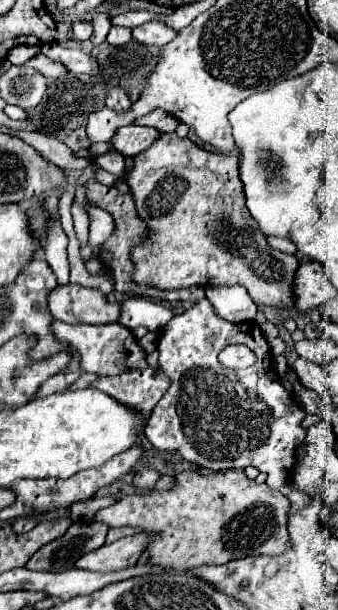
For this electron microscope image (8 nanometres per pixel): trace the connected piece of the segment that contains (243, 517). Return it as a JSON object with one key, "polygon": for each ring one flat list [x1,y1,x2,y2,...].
{"polygon":[[229,469,224,473,200,475,200,473,178,473,174,475,176,485,166,491,142,491,120,499,116,505,100,509,94,521,106,523,108,527,140,527,154,533,150,541,150,563,170,569,192,569,198,565,224,565,234,559,248,555,278,555,290,547,290,537,286,531,290,501,284,493,270,489,266,483,258,485,246,477,242,469]]}

